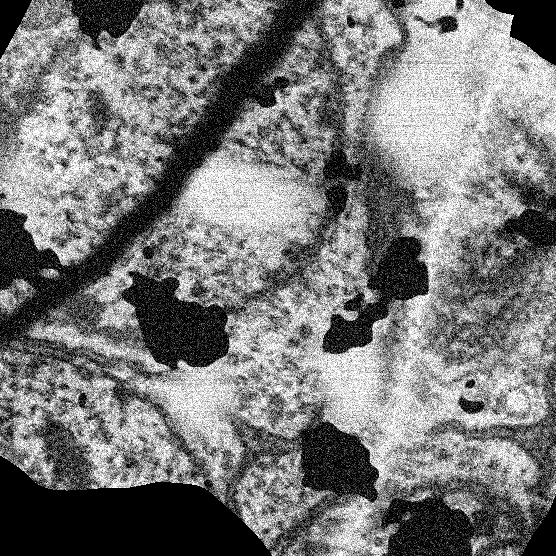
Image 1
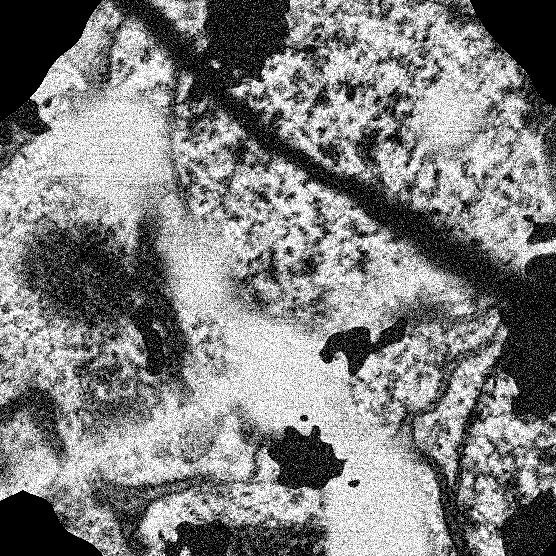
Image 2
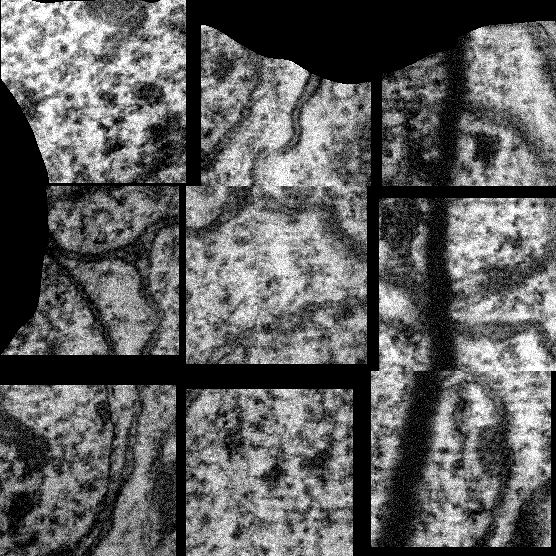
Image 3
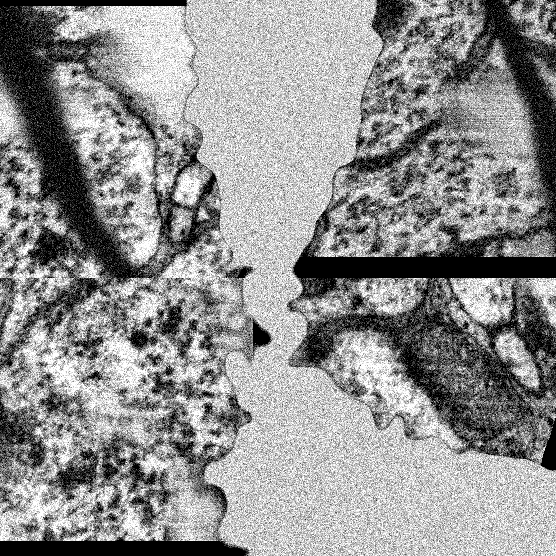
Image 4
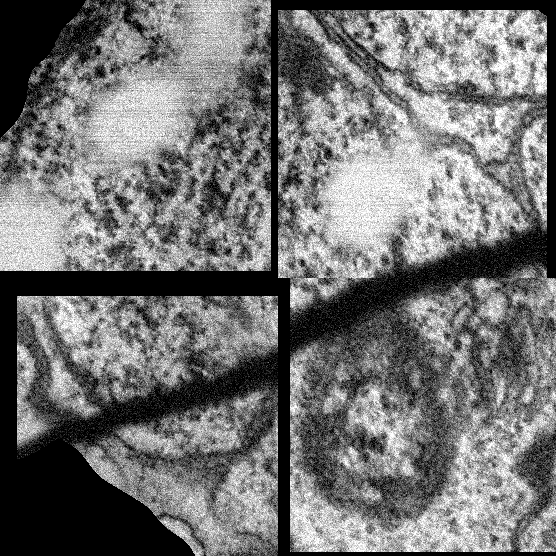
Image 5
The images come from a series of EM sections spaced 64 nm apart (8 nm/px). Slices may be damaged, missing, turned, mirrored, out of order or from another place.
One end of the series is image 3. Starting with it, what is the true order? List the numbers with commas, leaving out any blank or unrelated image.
3, 1, 5, 2, 4

